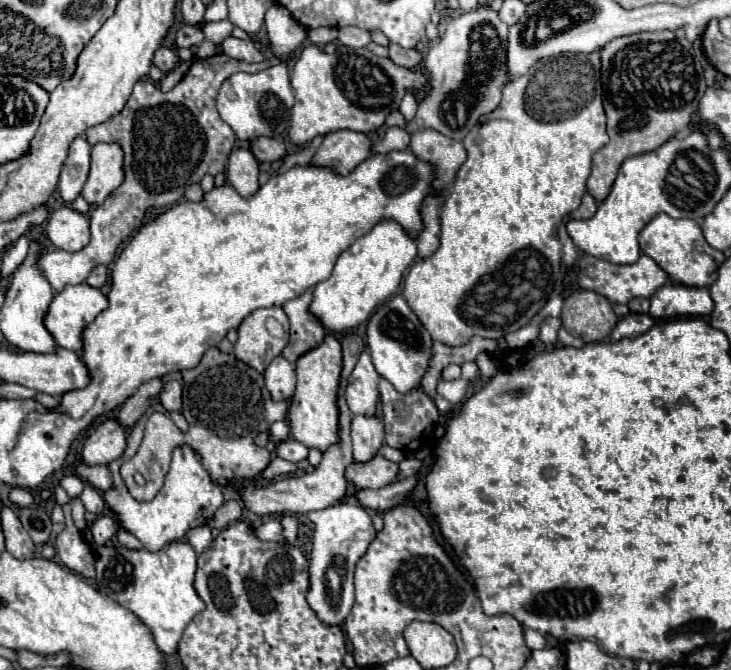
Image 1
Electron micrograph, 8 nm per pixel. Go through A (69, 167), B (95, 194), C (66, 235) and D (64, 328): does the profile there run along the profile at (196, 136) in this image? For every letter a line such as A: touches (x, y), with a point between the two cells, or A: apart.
A: touches (86, 139)
B: touches (123, 165)
C: touches (82, 247)
D: touches (68, 285)

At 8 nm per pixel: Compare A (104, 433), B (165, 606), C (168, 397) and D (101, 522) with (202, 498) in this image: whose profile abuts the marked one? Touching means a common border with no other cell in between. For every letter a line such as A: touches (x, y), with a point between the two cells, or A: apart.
A: touches (124, 449)
B: touches (163, 547)
C: touches (161, 404)
D: touches (116, 522)

